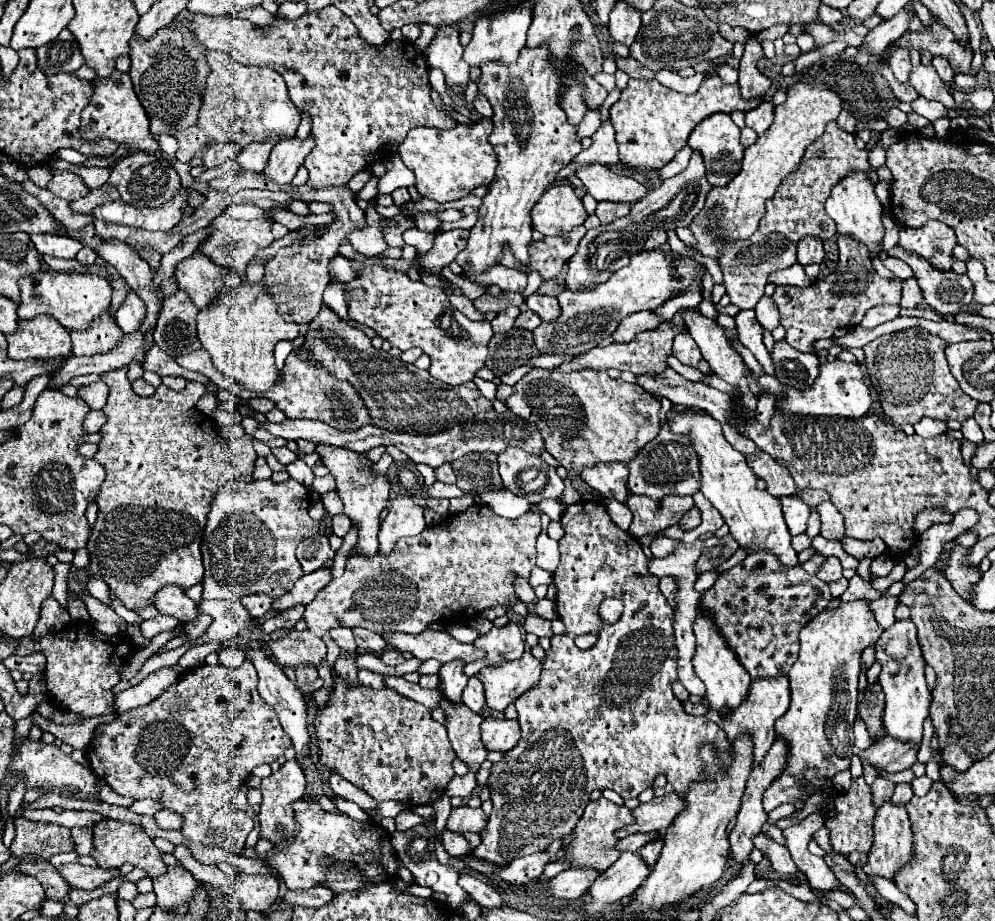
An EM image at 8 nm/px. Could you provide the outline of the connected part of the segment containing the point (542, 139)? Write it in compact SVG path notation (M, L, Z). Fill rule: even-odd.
M545 47L539 49L521 49L521 55L515 63L505 65L505 63L483 63L481 65L481 77L479 77L479 93L485 95L495 111L493 115L493 131L489 135L489 143L493 145L499 165L495 171L493 183L489 183L487 195L483 195L483 203L477 209L479 219L471 227L471 237L467 247L457 255L457 263L463 269L463 275L475 283L475 277L485 273L487 269L499 265L501 255L505 251L505 245L509 251L513 251L515 259L525 265L529 263L529 243L531 243L531 219L529 213L533 205L539 201L539 197L545 193L545 189L551 185L555 179L555 173L565 167L579 151L581 143L575 135L575 127L567 123L567 117L563 109L559 107L559 87L561 79L557 71L553 69L549 61L549 53Z

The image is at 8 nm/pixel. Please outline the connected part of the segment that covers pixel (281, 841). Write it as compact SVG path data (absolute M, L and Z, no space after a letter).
M285 761L279 771L271 773L269 777L265 777L261 781L259 789L263 793L261 811L259 811L259 825L261 825L259 837L271 841L273 847L285 847L285 843L289 843L289 839L293 839L295 829L297 829L297 821L293 819L293 803L297 799L301 799L305 793L303 769L299 767L297 761Z

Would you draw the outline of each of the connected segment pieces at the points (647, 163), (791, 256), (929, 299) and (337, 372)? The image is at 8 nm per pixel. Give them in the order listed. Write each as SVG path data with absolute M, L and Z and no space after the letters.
M719 75L705 77L699 91L693 95L681 95L655 79L653 81L629 79L627 87L621 91L621 99L611 107L609 113L615 127L615 139L619 145L621 161L635 167L661 169L687 143L689 133L701 119L719 111L723 113L731 113L735 109L751 111L759 103L761 99L745 101L739 93L739 87L723 83Z
M829 121L821 139L815 139L801 157L797 171L793 171L777 189L773 199L767 201L767 213L759 223L759 229L753 237L741 239L737 243L725 243L721 251L719 267L725 277L725 289L729 299L739 309L753 309L763 295L767 285L767 275L773 271L791 267L797 263L795 247L805 235L813 235L821 241L829 241L837 235L833 219L825 213L825 201L837 181L845 179L851 173L871 173L867 151L857 149L855 135L843 131L837 121Z
M895 245L889 255L895 255L909 263L909 267L915 273L915 279L923 291L925 303L935 309L941 315L953 315L961 307L969 305L973 301L973 285L967 275L957 275L953 271L937 271L929 267L927 259L921 259L919 255L903 251L899 245Z
M325 305L309 323L309 331L301 345L301 355L305 355L305 351L309 351L309 359L317 359L325 371L341 381L349 381L361 395L373 425L389 431L433 435L449 429L451 415L471 417L477 411L493 409L491 401L479 395L481 391L473 381L449 387L447 383L433 379L425 369L417 369L413 363L403 363L401 359L391 357L387 351L375 349L363 331L349 327Z

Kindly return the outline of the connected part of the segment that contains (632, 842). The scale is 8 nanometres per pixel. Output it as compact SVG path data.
M653 831L653 833L637 833L637 835L627 835L625 839L621 839L619 843L617 843L617 849L619 851L639 851L645 843L649 843L649 841L653 841L653 839L657 839L657 837L663 837L661 833L657 833L657 831Z

